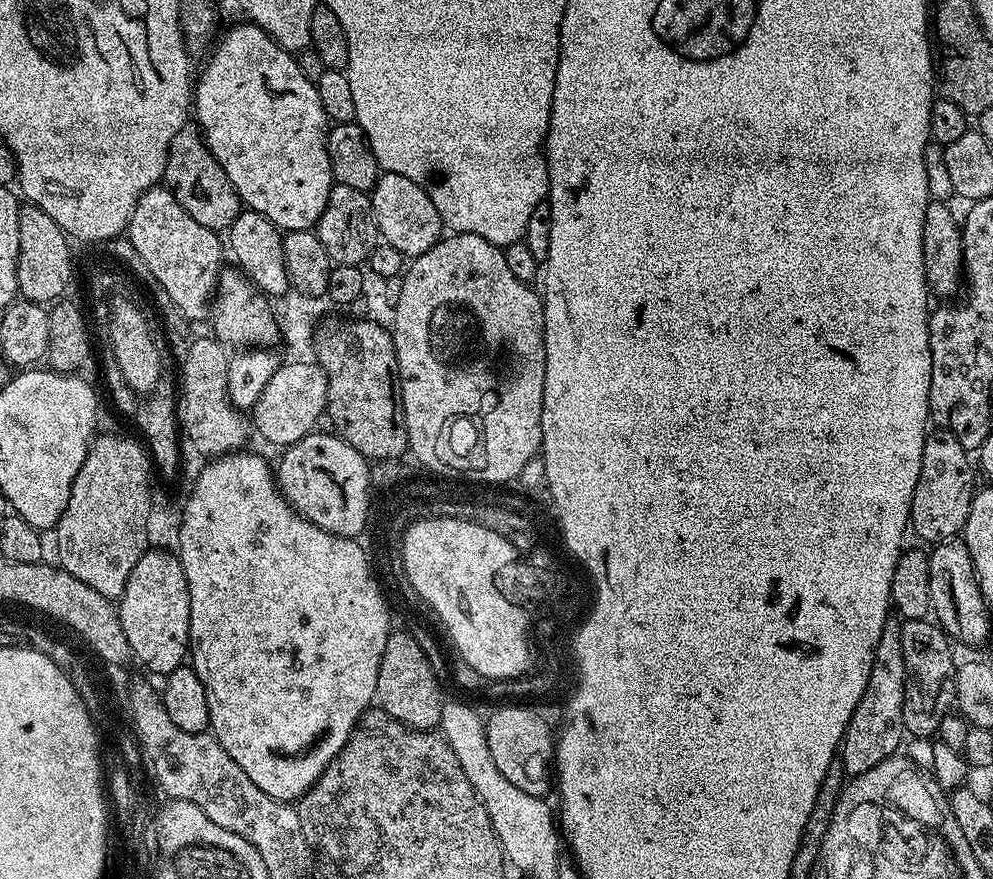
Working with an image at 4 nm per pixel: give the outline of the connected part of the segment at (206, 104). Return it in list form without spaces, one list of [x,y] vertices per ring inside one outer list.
[[[243,23],[234,25],[217,42],[212,57],[195,77],[195,123],[245,209],[262,214],[284,232],[315,229],[334,183],[328,153],[328,115],[322,110],[315,83],[298,70],[295,55],[274,42],[257,24]]]

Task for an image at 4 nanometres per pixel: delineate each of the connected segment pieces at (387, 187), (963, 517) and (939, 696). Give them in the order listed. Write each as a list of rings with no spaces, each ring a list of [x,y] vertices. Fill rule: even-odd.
[[[381,171],[370,195],[379,239],[400,251],[405,258],[426,254],[426,250],[433,248],[442,239],[438,210],[434,202],[430,202],[426,190],[418,186],[418,182],[410,182],[410,178],[402,178],[402,174]]]
[[[943,430],[929,431],[922,446],[922,470],[918,486],[914,486],[910,528],[924,540],[943,542],[959,537],[966,526],[970,514],[971,502],[977,491],[977,473],[974,464],[968,461],[969,449],[954,438],[954,434]],[[972,468],[973,472],[972,473]]]
[[[928,618],[904,620],[900,624],[900,637],[902,658],[906,666],[906,694],[902,702],[905,733],[909,737],[911,735],[935,737],[940,731],[941,722],[949,715],[956,699],[955,674],[958,660],[952,657],[953,641],[939,623]]]

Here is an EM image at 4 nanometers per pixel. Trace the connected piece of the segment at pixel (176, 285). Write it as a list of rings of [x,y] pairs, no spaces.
[[[157,186],[146,190],[146,194],[138,198],[126,237],[142,254],[143,261],[153,272],[156,286],[170,294],[171,301],[185,312],[190,321],[197,322],[209,315],[210,301],[220,283],[220,259],[226,256],[217,233],[206,226],[198,226],[198,222],[194,222],[194,218],[182,210],[170,189]]]

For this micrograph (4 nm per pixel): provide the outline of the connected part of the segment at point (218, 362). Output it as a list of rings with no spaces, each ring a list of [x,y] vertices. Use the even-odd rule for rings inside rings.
[[[211,335],[200,336],[184,352],[178,375],[176,419],[178,427],[204,458],[215,458],[239,452],[248,440],[250,424],[245,413],[233,408],[231,394],[227,390],[229,353],[221,341]],[[245,420],[245,421],[244,421]]]

